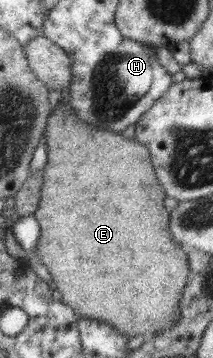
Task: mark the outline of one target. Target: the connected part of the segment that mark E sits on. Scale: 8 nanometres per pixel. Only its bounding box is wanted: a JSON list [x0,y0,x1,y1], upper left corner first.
[33,100,190,338]

